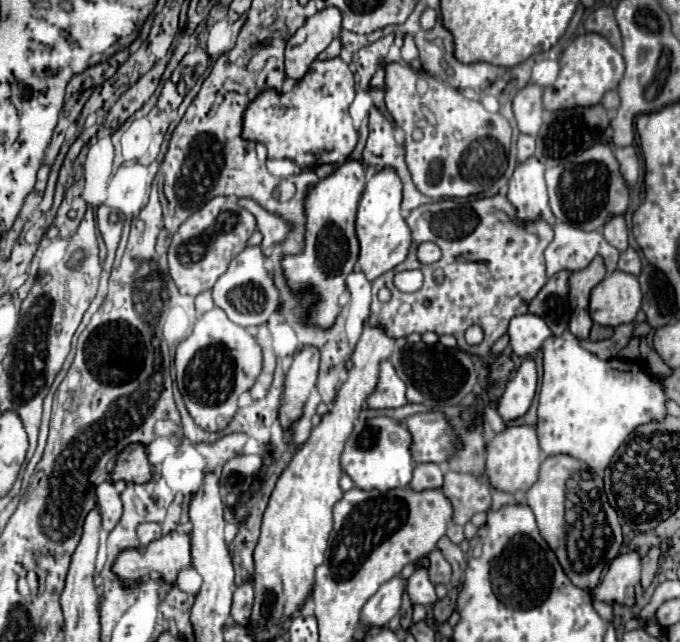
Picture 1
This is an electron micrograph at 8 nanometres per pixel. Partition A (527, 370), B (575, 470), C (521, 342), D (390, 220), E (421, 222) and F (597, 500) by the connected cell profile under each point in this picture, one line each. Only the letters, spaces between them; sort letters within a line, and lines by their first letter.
A
B F
C
D
E

